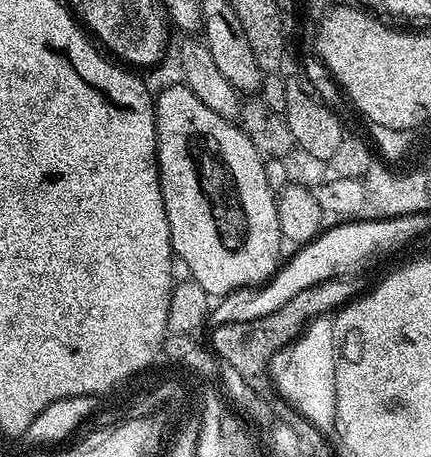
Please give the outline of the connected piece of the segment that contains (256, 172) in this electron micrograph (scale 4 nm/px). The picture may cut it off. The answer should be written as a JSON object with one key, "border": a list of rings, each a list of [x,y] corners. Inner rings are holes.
{"border":[[[177,81],[174,87],[165,87],[155,99],[155,110],[157,113],[157,178],[161,181],[161,192],[163,193],[163,205],[167,213],[169,222],[169,232],[173,242],[173,254],[184,261],[187,261],[188,268],[191,269],[193,279],[211,297],[222,297],[241,288],[256,288],[263,285],[272,275],[277,272],[279,264],[282,262],[281,247],[283,240],[279,229],[279,217],[277,216],[277,201],[271,186],[267,185],[267,178],[264,172],[265,159],[251,145],[247,133],[242,131],[236,122],[219,117],[215,109],[209,109],[191,93],[191,89],[186,87],[184,82]]]}

